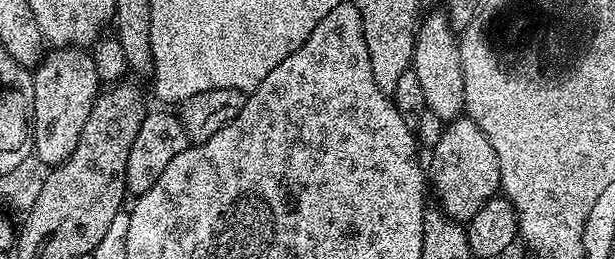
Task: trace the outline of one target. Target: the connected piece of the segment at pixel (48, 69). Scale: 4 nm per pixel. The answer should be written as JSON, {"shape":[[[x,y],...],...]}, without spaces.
{"shape":[[[53,47],[42,57],[40,65],[32,70],[35,103],[33,104],[33,153],[45,164],[45,167],[61,165],[75,151],[79,143],[79,135],[83,135],[83,127],[87,123],[87,115],[91,115],[91,107],[97,102],[99,82],[92,52],[81,47]]]}

